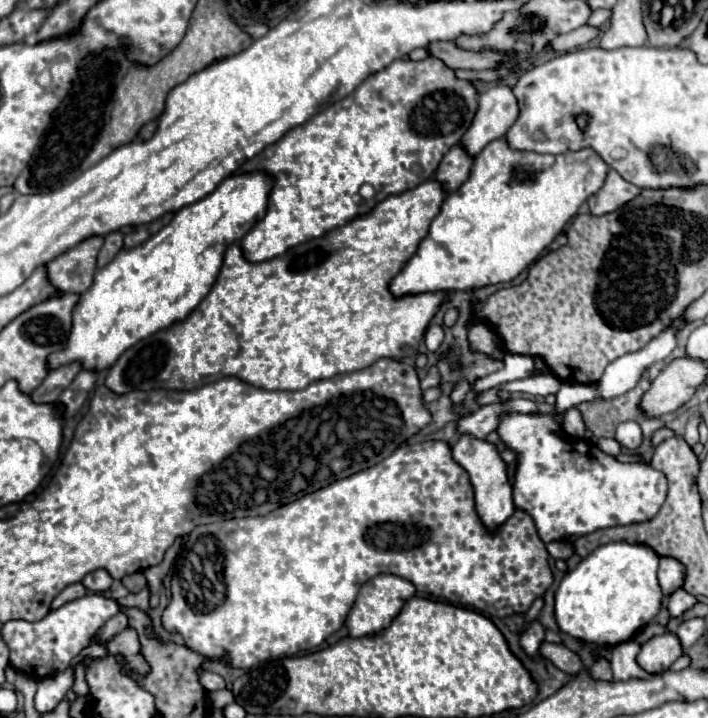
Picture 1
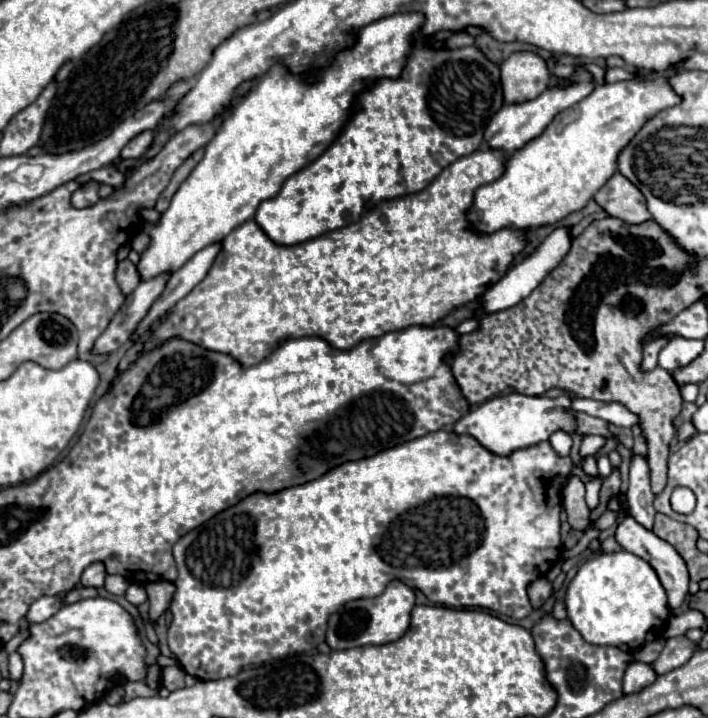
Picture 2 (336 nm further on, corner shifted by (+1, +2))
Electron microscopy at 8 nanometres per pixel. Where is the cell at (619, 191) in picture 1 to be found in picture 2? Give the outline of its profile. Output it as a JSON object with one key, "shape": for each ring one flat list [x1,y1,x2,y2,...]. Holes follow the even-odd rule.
{"shape":[[616,172,594,196,594,200,614,218,628,224,642,224,650,220,642,192,620,172]]}

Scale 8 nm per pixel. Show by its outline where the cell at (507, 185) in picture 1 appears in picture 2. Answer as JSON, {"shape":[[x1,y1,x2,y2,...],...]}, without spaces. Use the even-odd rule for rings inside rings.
{"shape":[[670,66,668,70,634,68,632,70,634,78,596,86,588,98,560,112,538,138,530,140,522,150,518,150,508,158,506,172,502,174,502,178,478,188,478,198,474,198,474,206,468,212,468,220,472,222,472,226,488,234,500,228,530,230,544,224,558,224,568,214,582,210,586,202,618,170,618,154,628,146,628,142,636,136,636,132,644,126,644,122,654,118,660,110,682,102,682,98,670,86,670,78,674,74,678,74,678,68,674,66]]}

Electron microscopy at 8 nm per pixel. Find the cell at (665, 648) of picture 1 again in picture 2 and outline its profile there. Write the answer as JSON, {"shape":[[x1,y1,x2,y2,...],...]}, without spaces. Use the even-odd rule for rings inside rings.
{"shape":[[632,662,624,674,624,694,636,694,644,686,650,686,656,680,656,674,650,664]]}

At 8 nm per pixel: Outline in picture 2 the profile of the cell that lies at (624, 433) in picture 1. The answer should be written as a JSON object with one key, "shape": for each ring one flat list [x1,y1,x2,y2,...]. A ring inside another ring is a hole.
{"shape":[[632,456,632,466,630,466,630,486,628,486,628,504,630,504,630,514,644,526,646,530,652,530,654,524,654,494,650,490,650,478,648,478,648,464,642,456]]}

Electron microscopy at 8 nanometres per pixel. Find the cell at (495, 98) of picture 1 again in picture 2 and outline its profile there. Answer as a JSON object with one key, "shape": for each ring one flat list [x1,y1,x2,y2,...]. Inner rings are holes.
{"shape":[[530,50,510,54,500,70,504,102,508,104,536,98,548,88,550,82,550,70,546,60]]}

